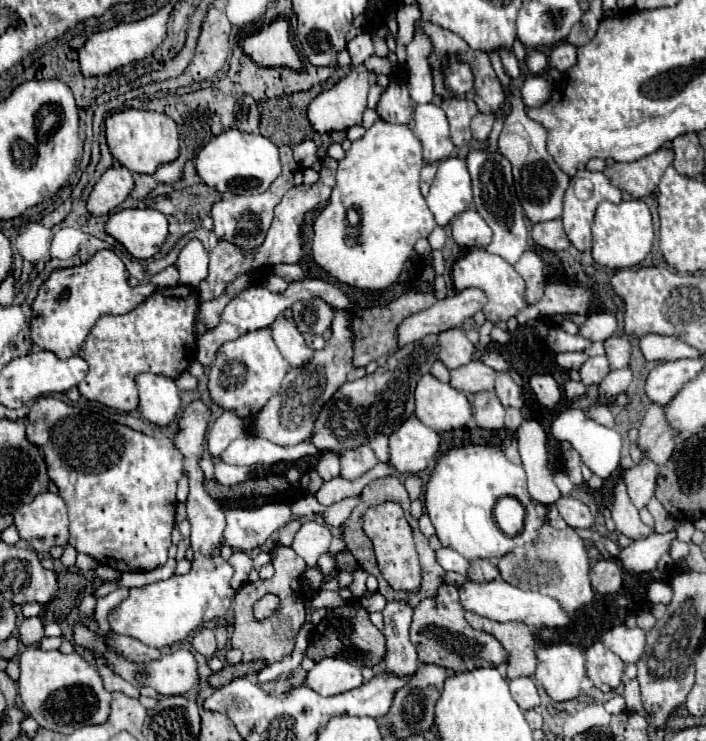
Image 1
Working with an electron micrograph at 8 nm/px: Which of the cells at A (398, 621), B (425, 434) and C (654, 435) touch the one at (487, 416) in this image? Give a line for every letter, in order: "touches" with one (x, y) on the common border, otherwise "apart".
A: apart
B: apart
C: apart

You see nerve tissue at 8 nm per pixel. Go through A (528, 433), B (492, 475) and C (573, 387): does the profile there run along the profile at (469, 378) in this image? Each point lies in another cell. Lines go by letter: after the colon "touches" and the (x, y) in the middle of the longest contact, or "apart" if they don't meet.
A: apart
B: apart
C: apart

